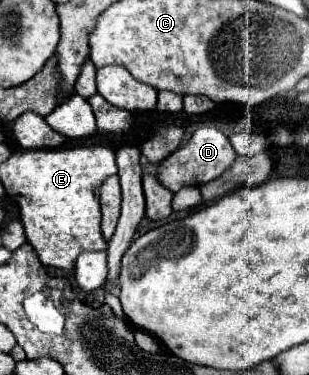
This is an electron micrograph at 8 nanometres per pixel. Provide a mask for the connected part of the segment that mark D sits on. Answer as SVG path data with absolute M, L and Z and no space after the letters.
M199 128L189 142L185 142L177 152L173 152L159 164L157 180L171 192L179 192L183 186L203 186L221 176L235 158L237 154L223 132L215 128Z

